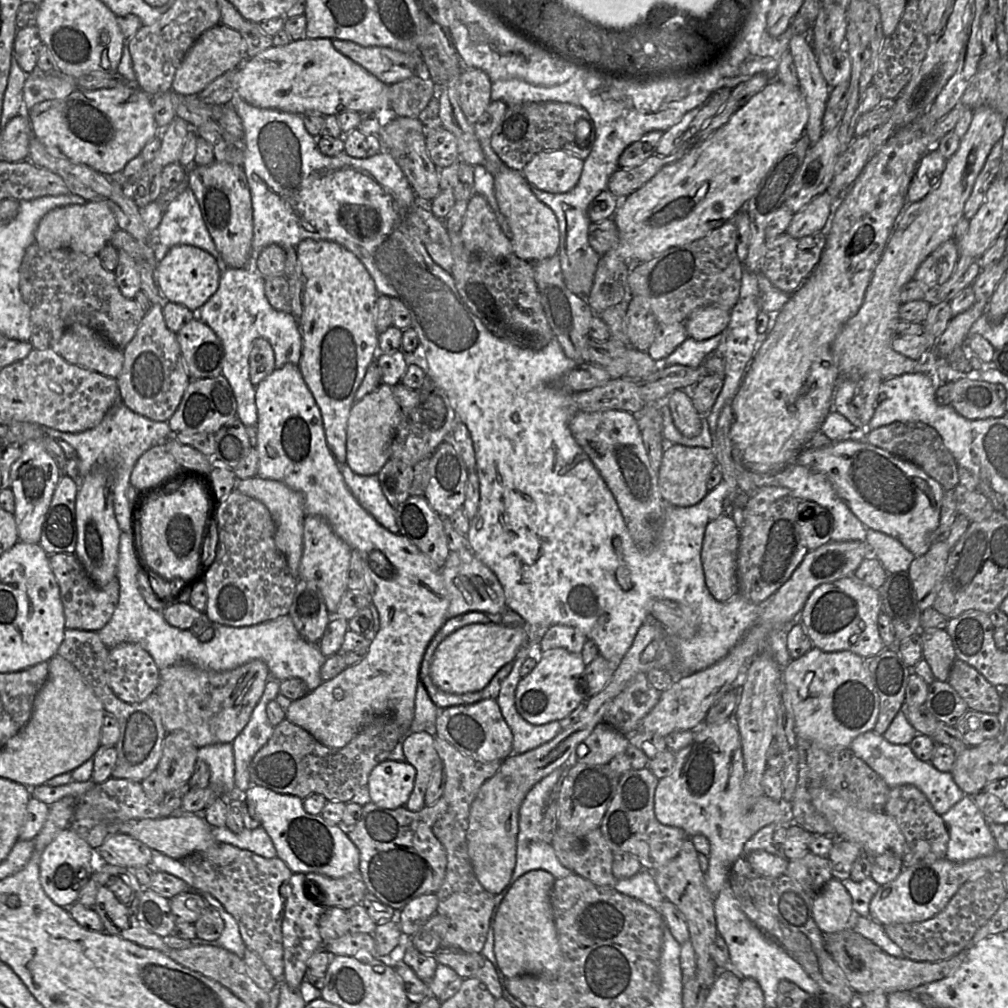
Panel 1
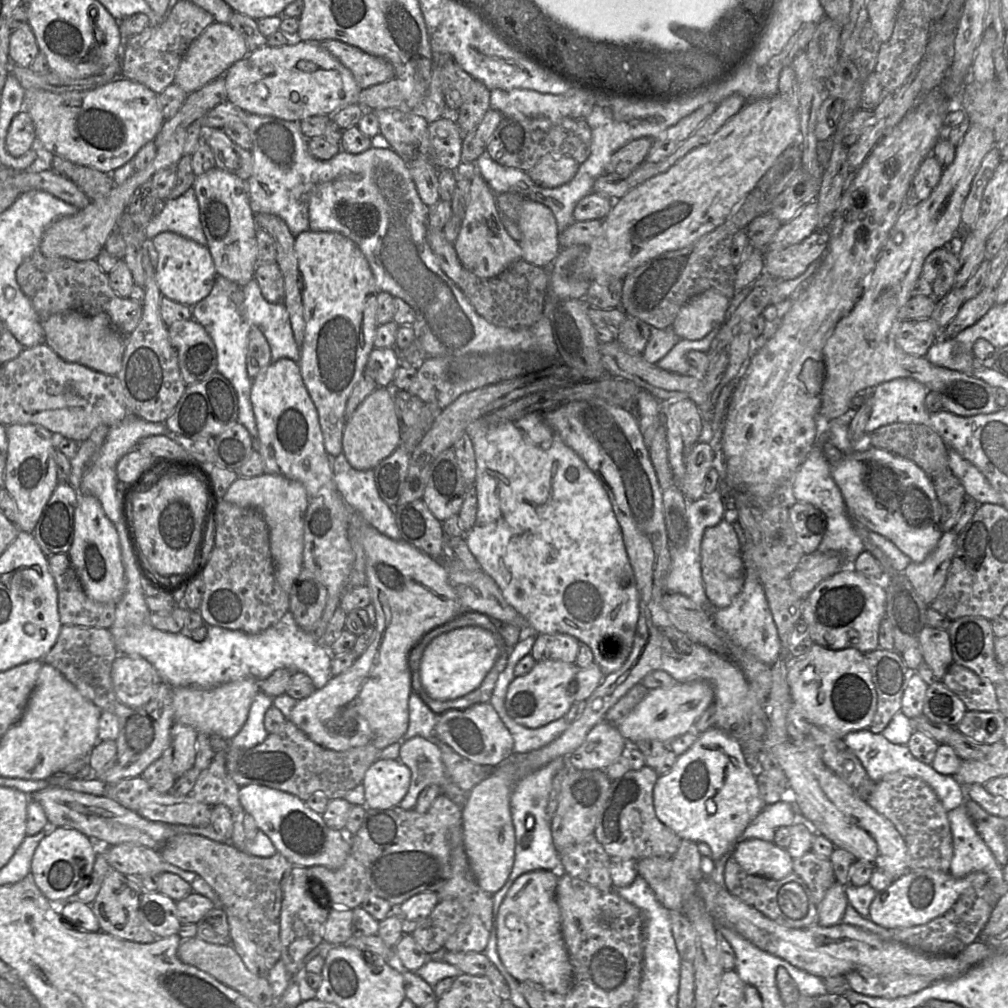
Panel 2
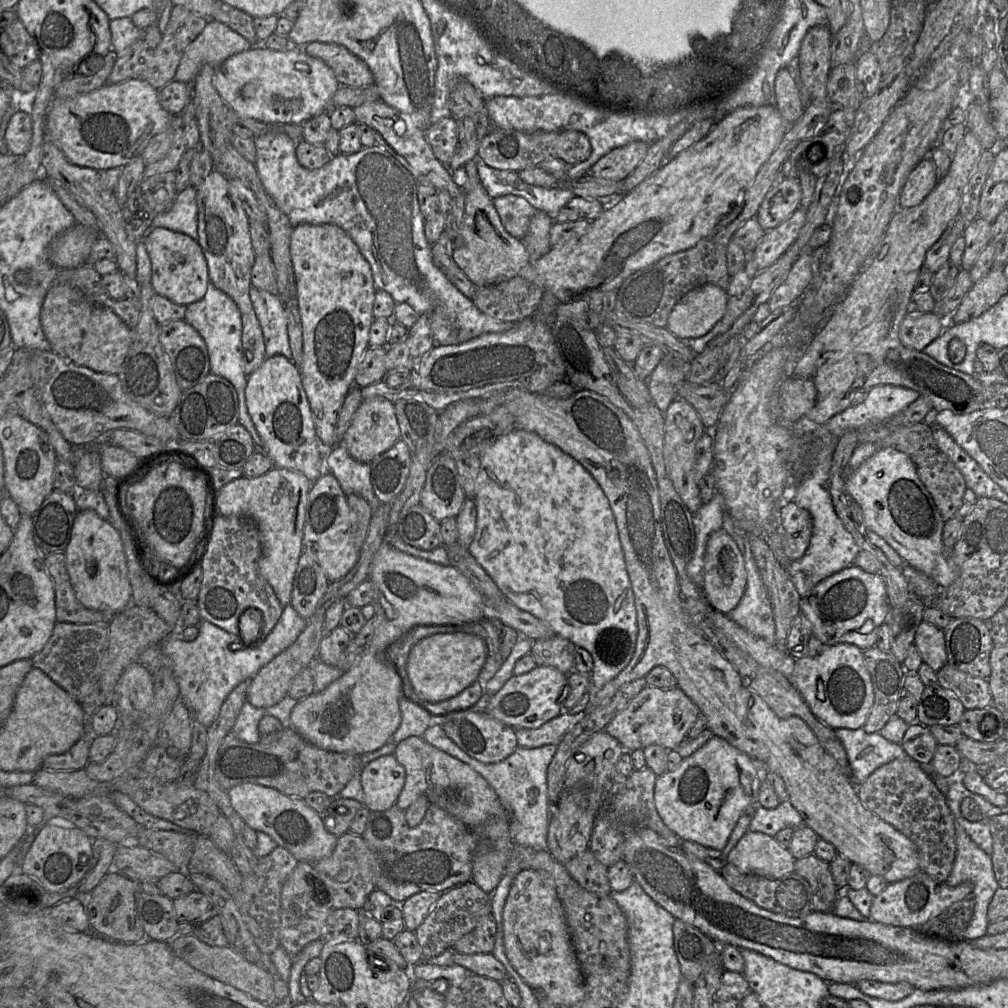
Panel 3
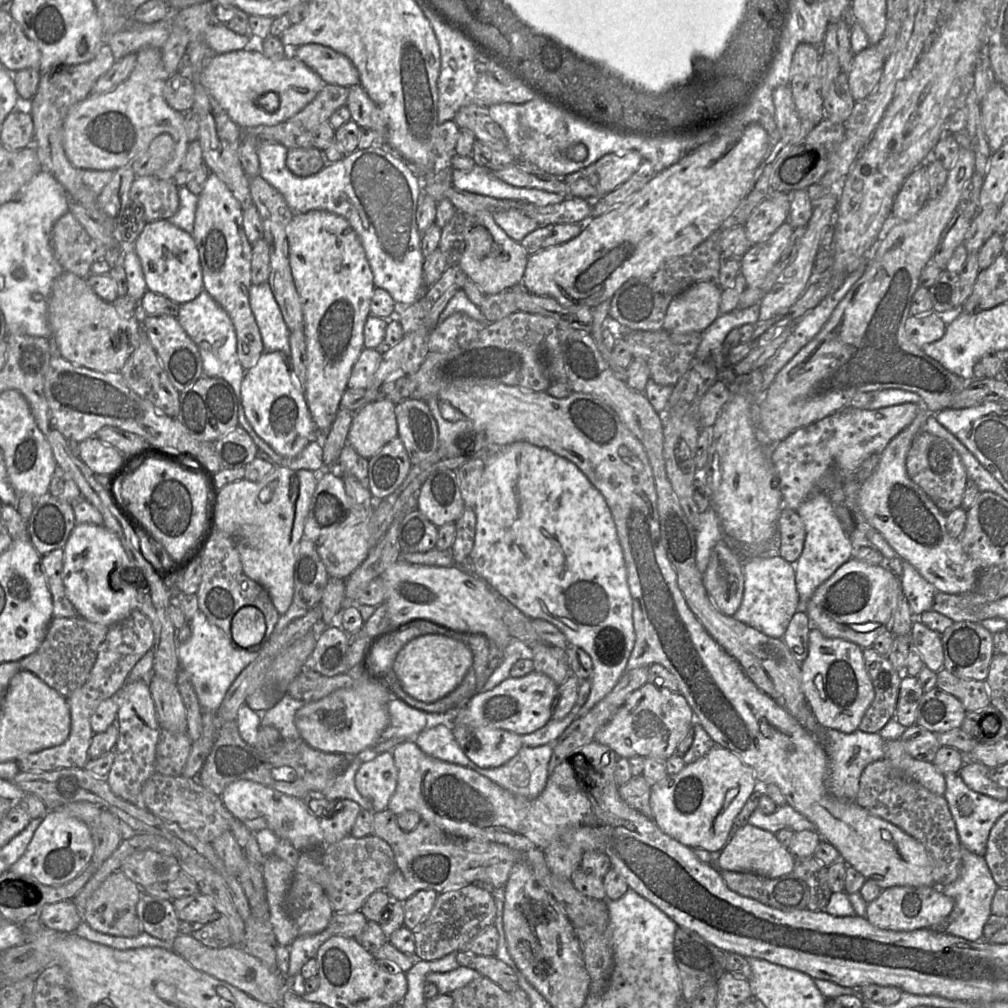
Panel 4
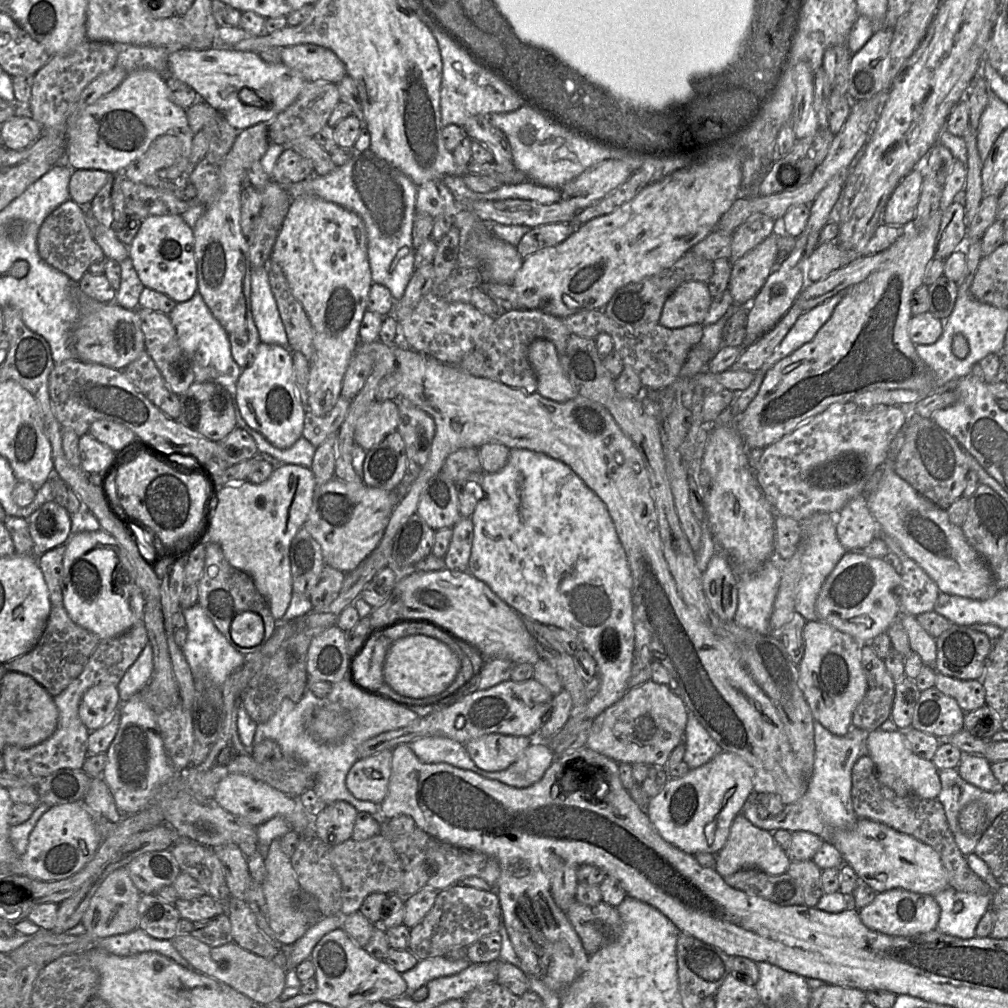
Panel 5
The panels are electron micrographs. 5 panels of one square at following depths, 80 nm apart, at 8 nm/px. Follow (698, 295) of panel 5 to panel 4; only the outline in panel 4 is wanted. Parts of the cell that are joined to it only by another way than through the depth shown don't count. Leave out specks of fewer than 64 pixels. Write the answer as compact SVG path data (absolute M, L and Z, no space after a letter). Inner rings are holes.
M694 283L671 300L662 328L677 333L703 332L720 315L721 293L713 283Z

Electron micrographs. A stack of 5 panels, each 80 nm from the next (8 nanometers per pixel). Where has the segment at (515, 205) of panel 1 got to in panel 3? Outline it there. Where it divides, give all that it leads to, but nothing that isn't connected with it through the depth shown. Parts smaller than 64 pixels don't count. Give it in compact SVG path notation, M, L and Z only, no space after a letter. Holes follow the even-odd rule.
M537 211L533 216L523 238L530 262L539 259L551 249L549 233L553 223L554 220L544 211Z

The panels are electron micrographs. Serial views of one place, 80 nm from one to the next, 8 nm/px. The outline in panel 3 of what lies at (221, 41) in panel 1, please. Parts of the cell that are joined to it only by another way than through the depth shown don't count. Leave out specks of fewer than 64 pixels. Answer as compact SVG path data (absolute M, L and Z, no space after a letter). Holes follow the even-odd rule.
M209 21L204 30L186 49L177 68L175 79L179 82L192 84L204 65L209 64L217 68L227 58L251 48L252 44L248 40L227 25L217 21Z

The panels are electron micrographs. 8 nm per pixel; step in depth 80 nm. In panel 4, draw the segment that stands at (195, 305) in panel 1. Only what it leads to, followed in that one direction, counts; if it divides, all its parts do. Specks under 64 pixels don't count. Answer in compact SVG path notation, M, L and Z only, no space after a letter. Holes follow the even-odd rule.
M166 219L149 222L133 244L140 259L148 290L182 305L204 289L199 251L191 234Z

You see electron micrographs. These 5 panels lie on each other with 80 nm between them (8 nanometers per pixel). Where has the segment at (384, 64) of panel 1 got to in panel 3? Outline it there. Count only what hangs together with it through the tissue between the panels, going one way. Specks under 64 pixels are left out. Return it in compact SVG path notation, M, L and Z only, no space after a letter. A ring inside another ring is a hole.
M311 42L301 47L312 57L325 62L340 85L353 88L372 86L374 78L367 64L344 46L334 43Z

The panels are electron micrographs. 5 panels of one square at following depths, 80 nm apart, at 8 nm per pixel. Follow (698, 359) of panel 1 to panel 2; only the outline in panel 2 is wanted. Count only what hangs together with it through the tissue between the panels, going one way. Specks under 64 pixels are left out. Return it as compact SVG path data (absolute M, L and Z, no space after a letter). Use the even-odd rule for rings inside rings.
M720 326L715 327L709 334L700 340L689 340L679 338L676 345L656 364L659 368L668 372L680 375L699 376L697 370L690 366L687 360L687 354L691 350L707 352L712 340L720 330Z

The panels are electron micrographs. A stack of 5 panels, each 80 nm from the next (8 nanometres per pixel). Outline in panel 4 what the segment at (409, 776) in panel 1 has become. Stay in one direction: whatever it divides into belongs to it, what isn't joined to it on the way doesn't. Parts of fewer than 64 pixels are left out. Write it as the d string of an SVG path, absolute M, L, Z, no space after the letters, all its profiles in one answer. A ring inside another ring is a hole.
M390 751L364 761L355 775L359 793L373 805L373 812L387 809L397 787L398 770Z

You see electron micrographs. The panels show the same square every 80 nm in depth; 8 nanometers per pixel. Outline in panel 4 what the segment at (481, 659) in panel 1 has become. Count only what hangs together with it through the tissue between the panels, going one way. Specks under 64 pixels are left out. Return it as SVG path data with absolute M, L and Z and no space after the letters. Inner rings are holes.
M426 634L402 647L395 657L393 671L408 695L422 702L432 703L455 690L472 665L473 654L465 643L444 635Z

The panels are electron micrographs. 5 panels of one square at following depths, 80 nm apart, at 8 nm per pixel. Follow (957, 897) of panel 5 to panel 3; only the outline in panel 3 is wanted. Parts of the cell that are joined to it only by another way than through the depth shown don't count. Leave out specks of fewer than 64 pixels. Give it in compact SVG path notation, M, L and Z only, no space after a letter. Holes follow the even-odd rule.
M955 821L955 838L956 838L956 858L950 876L944 882L948 887L955 887L964 882L973 884L972 894L975 899L973 917L966 928L963 938L966 941L972 941L987 935L988 908L995 892L1000 887L993 871L991 855L985 853L965 832L965 830L956 824Z

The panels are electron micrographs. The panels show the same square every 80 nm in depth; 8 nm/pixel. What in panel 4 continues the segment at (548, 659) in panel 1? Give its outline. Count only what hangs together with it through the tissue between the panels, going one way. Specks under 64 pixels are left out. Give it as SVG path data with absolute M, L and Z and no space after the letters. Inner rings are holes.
M536 671L514 678L509 677L489 691L473 695L463 706L457 708L454 725L476 725L504 729L519 735L530 734L544 727L553 714L553 701L559 686L547 675Z

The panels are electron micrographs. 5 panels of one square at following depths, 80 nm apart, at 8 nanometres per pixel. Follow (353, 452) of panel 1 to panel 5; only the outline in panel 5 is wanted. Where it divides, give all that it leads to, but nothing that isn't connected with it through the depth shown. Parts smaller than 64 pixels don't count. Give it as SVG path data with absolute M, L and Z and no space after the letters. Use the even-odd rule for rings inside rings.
M374 401L358 421L354 432L354 442L368 451L397 430L398 423L399 410L395 401Z

